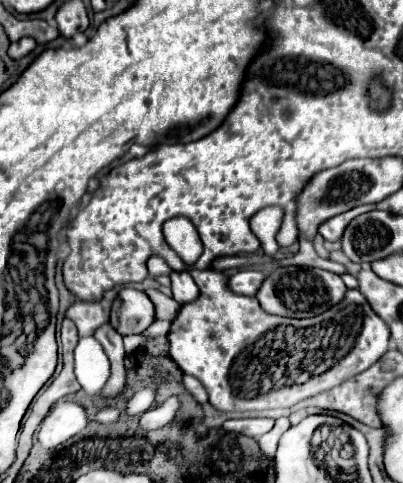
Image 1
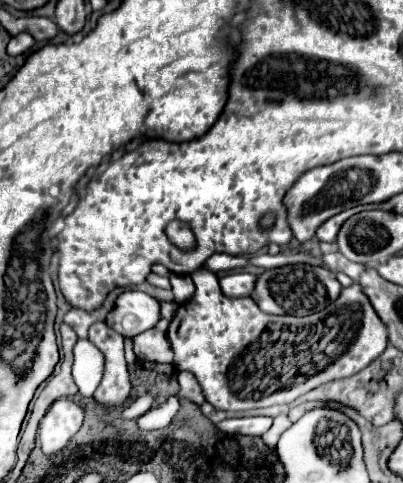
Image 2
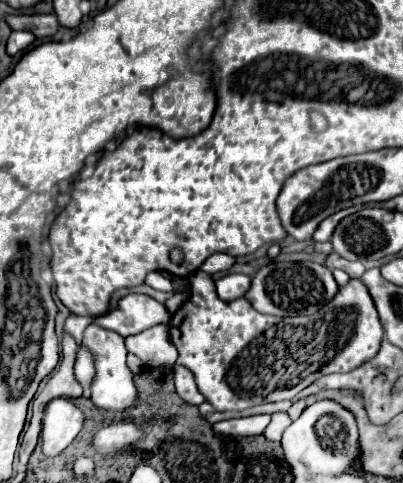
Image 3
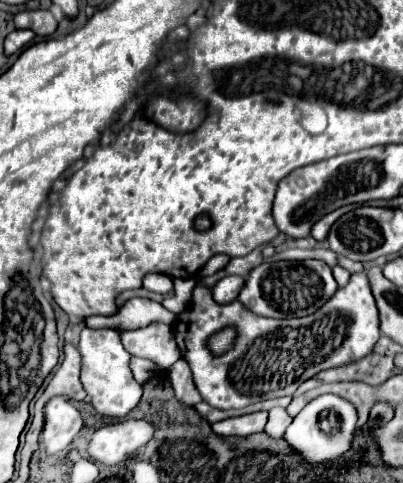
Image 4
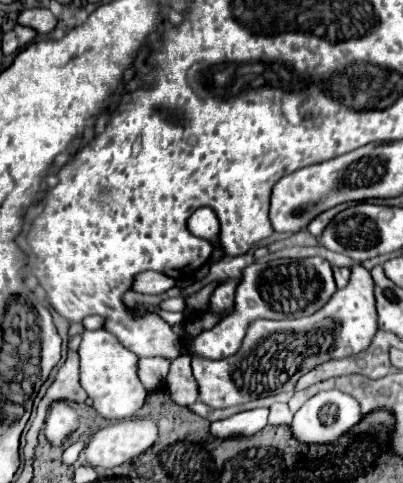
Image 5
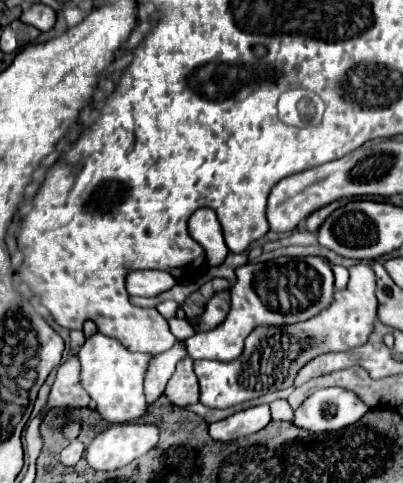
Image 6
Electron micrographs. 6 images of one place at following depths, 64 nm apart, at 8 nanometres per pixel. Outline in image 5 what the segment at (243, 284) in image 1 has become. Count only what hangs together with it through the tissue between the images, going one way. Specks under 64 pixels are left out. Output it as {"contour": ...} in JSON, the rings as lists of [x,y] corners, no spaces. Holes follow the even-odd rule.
{"contour":[[[226,280],[216,288],[216,292],[210,298],[210,312],[212,314],[226,314],[234,306],[234,288],[238,280]]]}

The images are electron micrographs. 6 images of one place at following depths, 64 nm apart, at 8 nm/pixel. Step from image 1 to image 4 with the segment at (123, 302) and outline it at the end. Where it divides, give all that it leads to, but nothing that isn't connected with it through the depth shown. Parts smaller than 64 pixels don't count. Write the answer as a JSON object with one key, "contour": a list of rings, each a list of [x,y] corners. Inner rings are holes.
{"contour":[[[132,298],[114,316],[88,316],[86,326],[134,330],[134,328],[148,326],[150,322],[164,322],[164,324],[172,326],[176,322],[176,318],[178,318],[176,314],[168,312],[158,302],[152,302],[146,298]]]}

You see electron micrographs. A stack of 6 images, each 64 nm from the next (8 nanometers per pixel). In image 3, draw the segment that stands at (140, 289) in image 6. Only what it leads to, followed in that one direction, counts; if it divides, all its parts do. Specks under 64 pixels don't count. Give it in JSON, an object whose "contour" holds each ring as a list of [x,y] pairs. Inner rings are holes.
{"contour":[[[150,272],[146,276],[146,284],[152,286],[154,290],[162,290],[162,292],[172,292],[174,290],[172,280],[166,274],[162,274],[162,272]]]}

